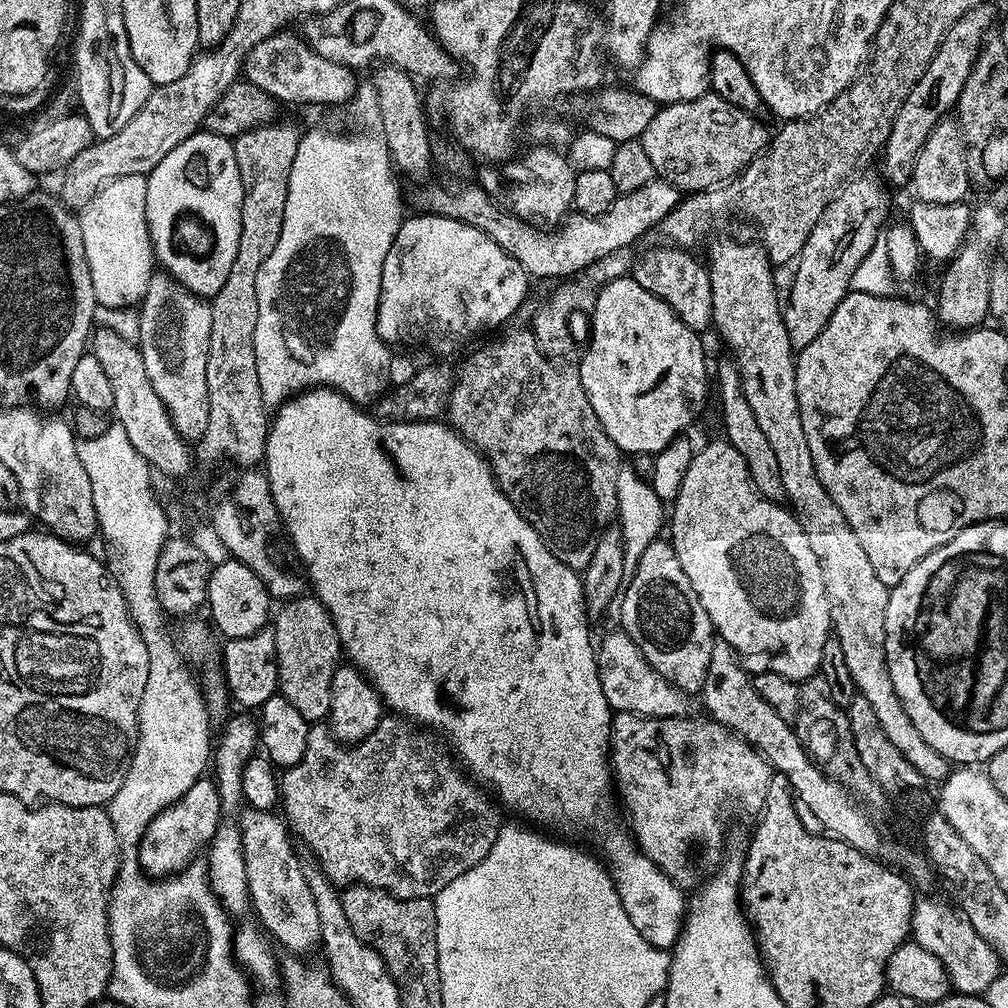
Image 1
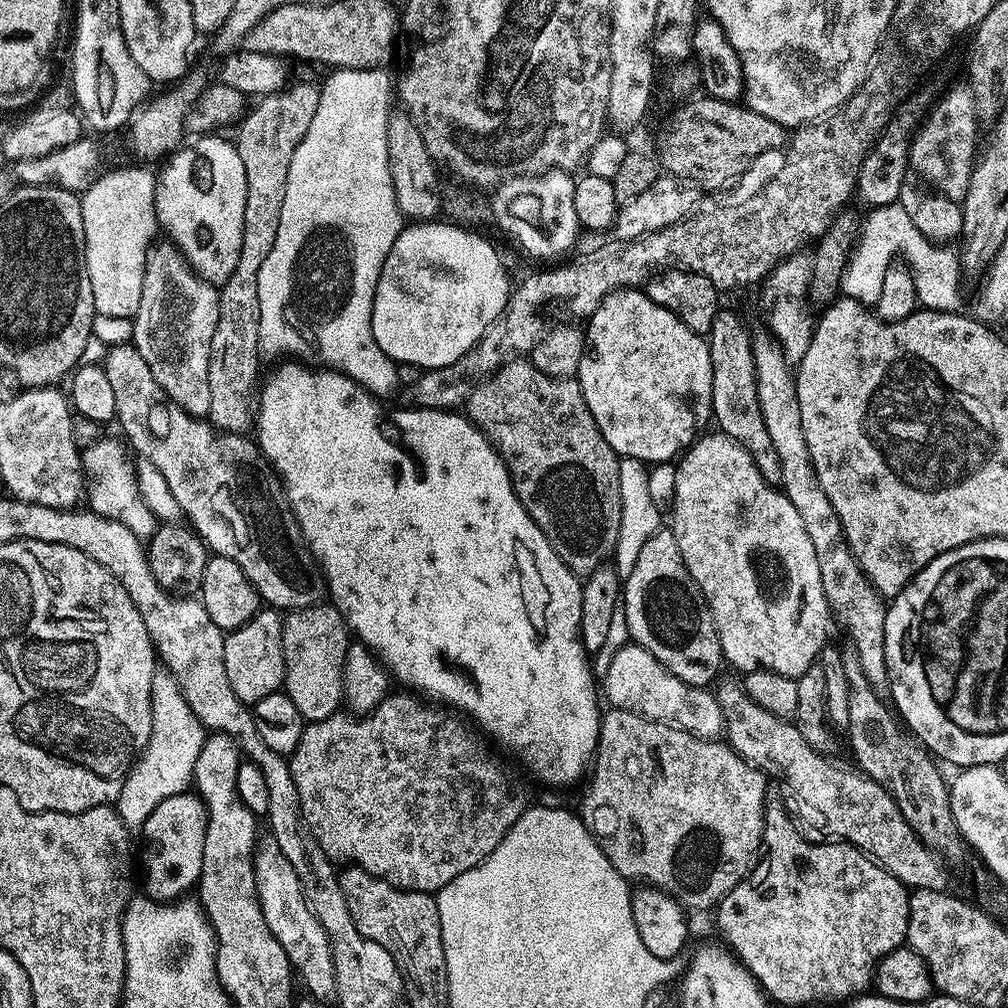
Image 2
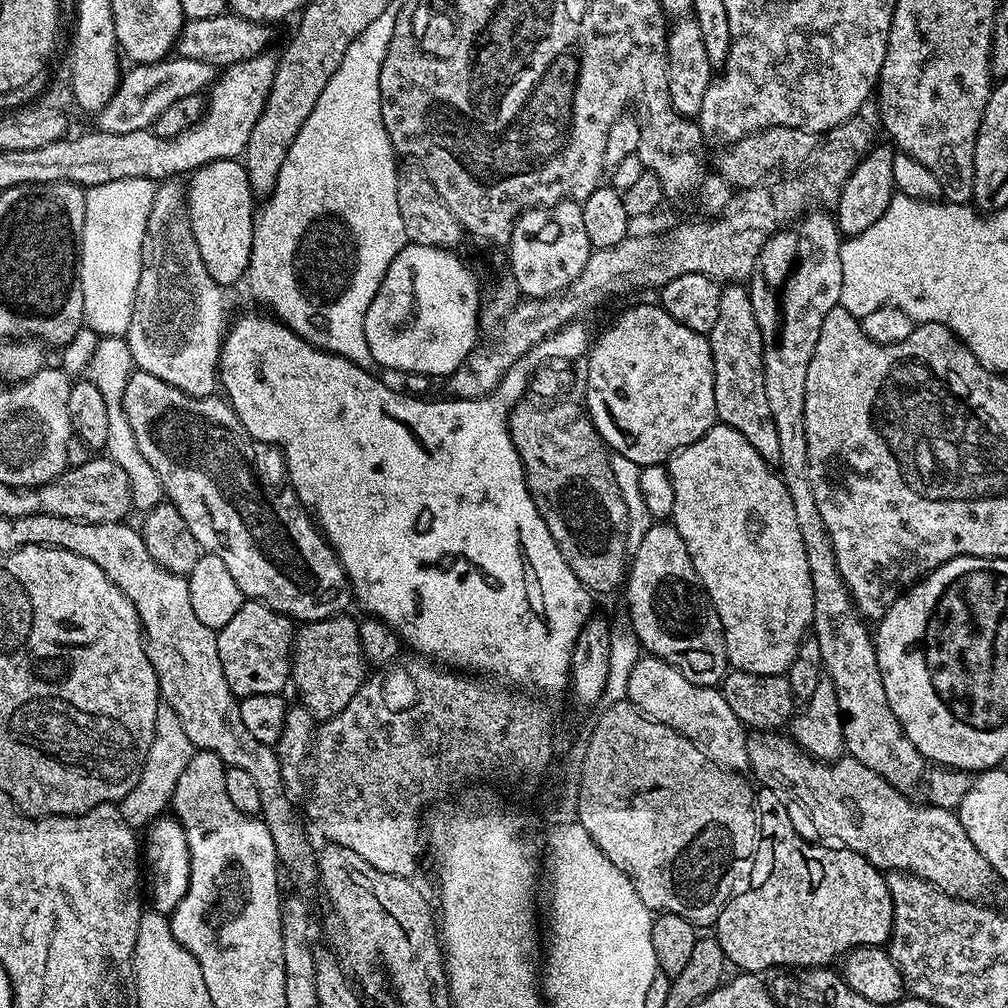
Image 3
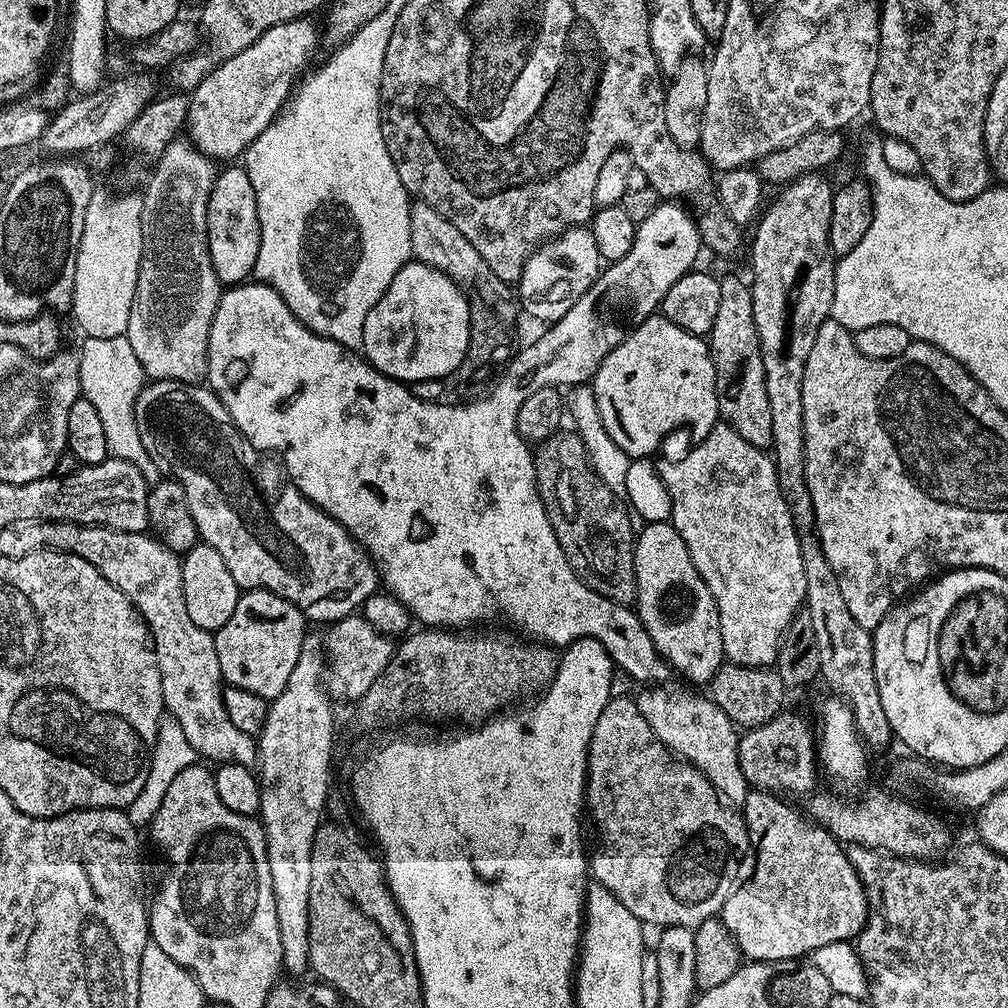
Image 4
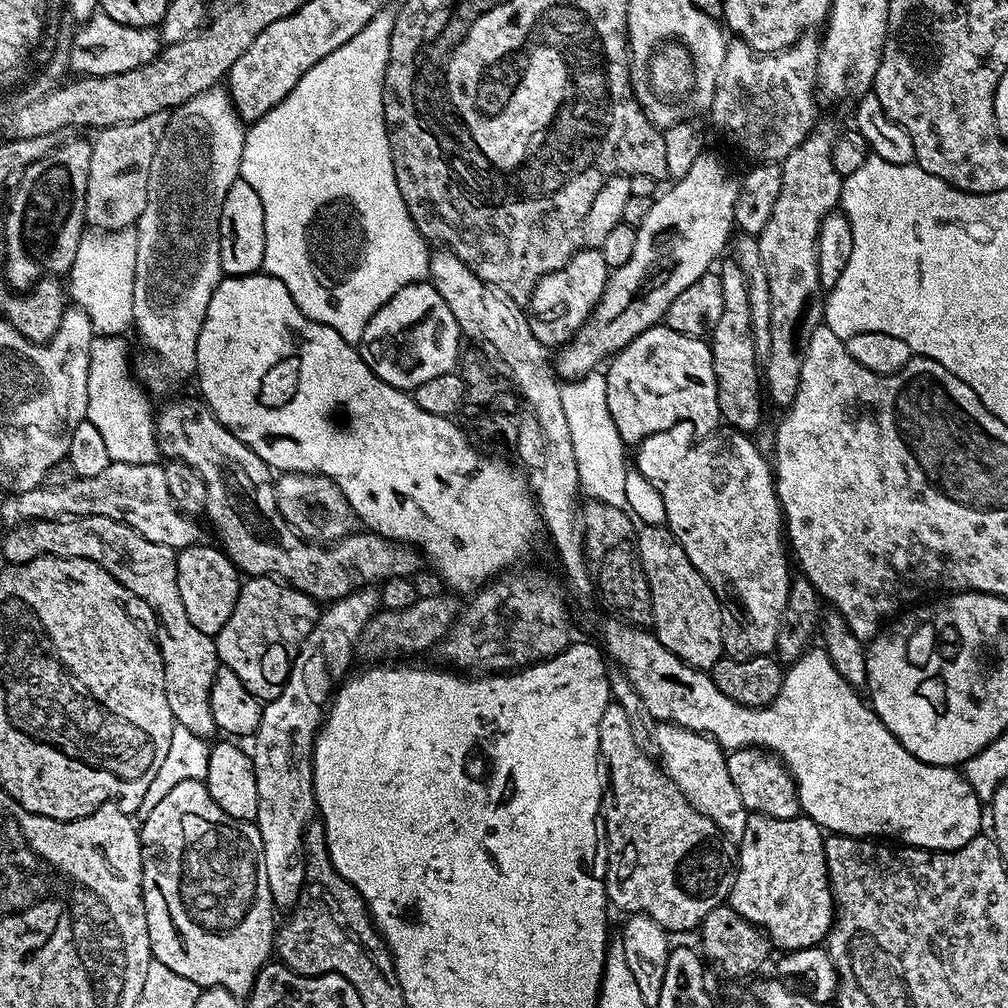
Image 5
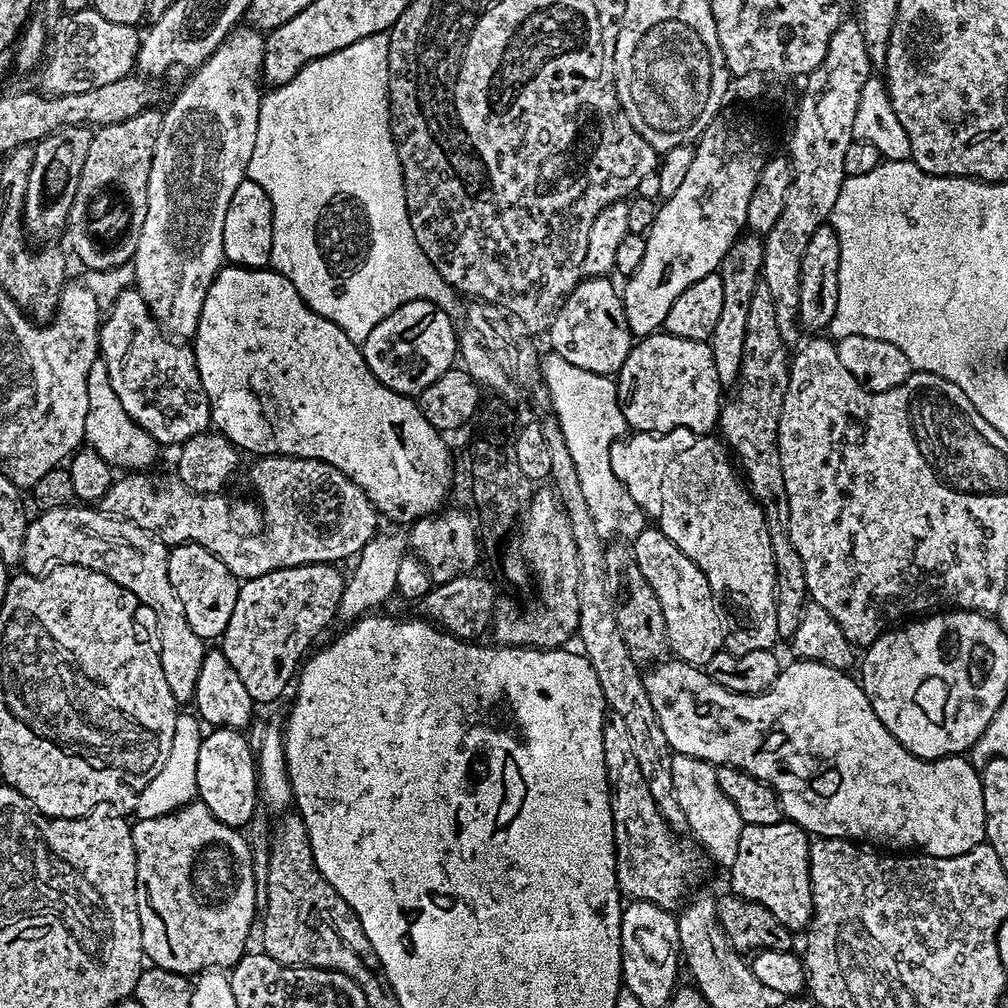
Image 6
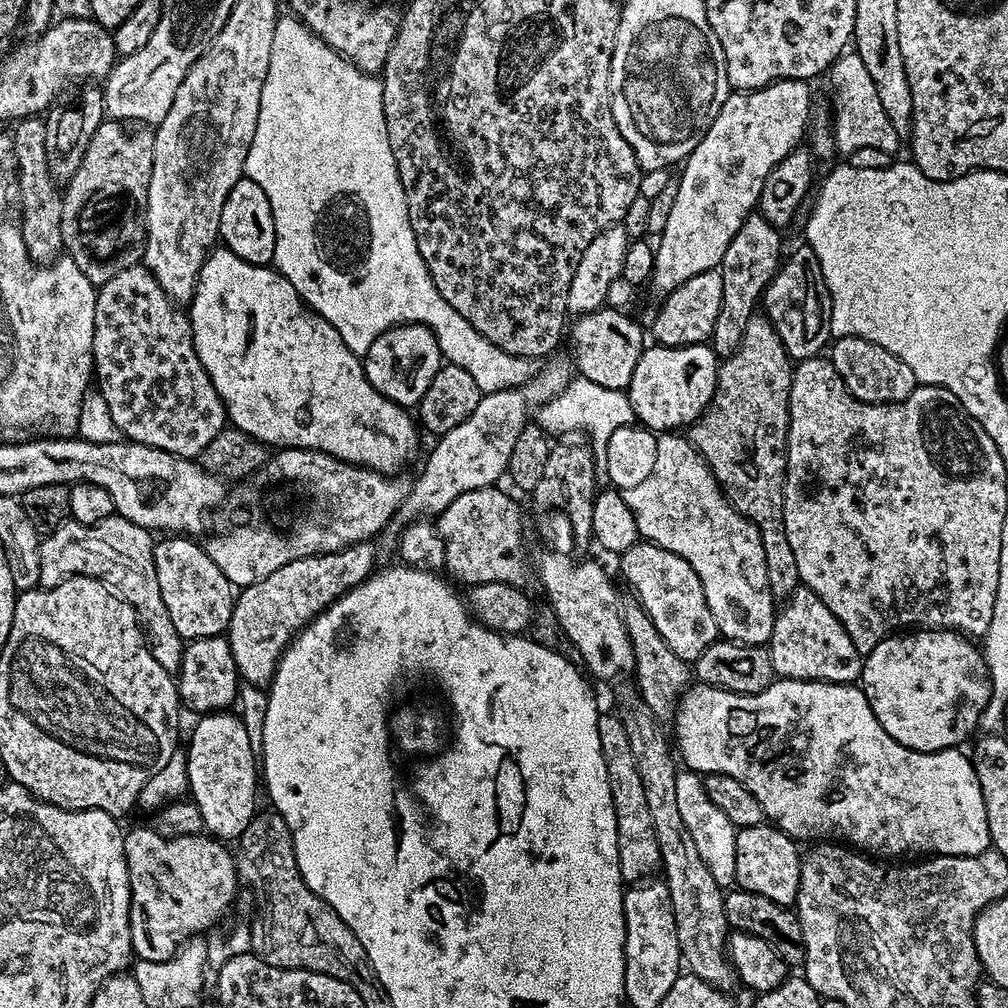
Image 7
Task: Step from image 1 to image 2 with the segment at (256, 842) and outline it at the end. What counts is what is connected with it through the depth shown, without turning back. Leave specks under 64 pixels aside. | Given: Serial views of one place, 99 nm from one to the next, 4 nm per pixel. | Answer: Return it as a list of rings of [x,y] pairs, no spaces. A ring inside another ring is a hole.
[[[271,838],[259,845],[256,853],[256,896],[260,899],[260,909],[266,918],[266,926],[270,926],[270,934],[278,938],[282,950],[286,950],[286,958],[292,964],[293,973],[308,987],[307,995],[321,1005],[336,1000],[336,974],[332,947],[328,941],[326,930],[314,918],[304,900],[302,886],[290,862],[286,862]]]

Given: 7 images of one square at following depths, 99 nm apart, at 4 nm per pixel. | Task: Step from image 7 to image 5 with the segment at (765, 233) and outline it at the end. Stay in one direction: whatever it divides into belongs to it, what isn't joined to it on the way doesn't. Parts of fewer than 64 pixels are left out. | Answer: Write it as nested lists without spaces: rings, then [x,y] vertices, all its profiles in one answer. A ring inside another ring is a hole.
[[[731,258],[719,265],[718,275],[722,282],[722,314],[718,317],[718,326],[714,326],[710,333],[712,361],[718,386],[718,410],[721,421],[729,429],[752,434],[761,427],[759,424],[764,420],[766,400],[762,395],[762,368],[758,360],[756,364],[758,353],[750,326],[746,278],[742,278],[742,270],[738,270],[735,260]]]

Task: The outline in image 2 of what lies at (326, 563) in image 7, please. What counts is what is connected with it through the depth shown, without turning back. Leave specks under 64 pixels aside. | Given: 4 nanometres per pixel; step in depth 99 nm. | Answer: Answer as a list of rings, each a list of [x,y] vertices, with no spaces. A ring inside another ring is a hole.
[[[268,606],[256,612],[242,626],[231,629],[224,637],[224,661],[226,678],[230,678],[230,690],[241,704],[254,706],[266,694],[281,691],[284,686],[284,651],[282,634],[284,622],[277,609]]]

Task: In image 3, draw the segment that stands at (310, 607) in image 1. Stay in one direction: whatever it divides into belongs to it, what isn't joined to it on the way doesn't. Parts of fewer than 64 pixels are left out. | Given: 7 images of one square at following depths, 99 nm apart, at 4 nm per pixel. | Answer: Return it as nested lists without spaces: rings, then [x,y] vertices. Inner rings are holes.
[[[341,614],[325,620],[310,620],[301,623],[294,632],[290,684],[293,689],[296,687],[302,707],[320,722],[346,710],[346,702],[354,698],[366,679],[366,657],[360,641],[360,626],[350,617]]]

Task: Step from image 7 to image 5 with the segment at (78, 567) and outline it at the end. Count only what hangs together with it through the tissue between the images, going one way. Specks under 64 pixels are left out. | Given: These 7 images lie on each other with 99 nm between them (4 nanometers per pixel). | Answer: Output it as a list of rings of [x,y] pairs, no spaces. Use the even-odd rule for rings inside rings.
[[[73,516],[71,518],[61,518],[58,520],[27,520],[25,524],[17,524],[7,529],[8,533],[4,536],[4,556],[8,564],[25,564],[39,556],[65,556],[66,558],[82,558],[94,562],[98,566],[102,566],[102,570],[106,570],[115,578],[124,589],[125,593],[137,596],[140,600],[145,600],[152,607],[154,615],[160,619],[160,636],[158,635],[158,647],[160,649],[160,657],[164,663],[164,681],[166,682],[166,702],[170,702],[170,710],[173,712],[173,718],[176,724],[186,726],[186,730],[193,731],[194,734],[205,738],[212,738],[217,735],[218,729],[214,722],[214,714],[210,714],[210,686],[214,682],[214,674],[218,667],[216,659],[216,642],[215,639],[206,634],[202,634],[202,630],[198,630],[198,626],[194,626],[194,622],[190,622],[190,617],[186,615],[186,606],[182,606],[182,594],[178,594],[178,574],[176,573],[176,552],[170,546],[158,546],[158,542],[150,542],[146,538],[142,538],[142,534],[138,534],[130,526],[126,526],[121,520],[114,518],[102,518],[101,516]]]

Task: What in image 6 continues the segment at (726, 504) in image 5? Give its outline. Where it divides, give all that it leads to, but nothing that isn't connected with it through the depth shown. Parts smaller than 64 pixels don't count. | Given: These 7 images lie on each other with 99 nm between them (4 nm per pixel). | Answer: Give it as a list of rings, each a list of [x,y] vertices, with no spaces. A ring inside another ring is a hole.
[[[704,434],[690,450],[678,454],[662,478],[661,496],[660,531],[706,574],[713,597],[722,605],[726,617],[723,647],[730,654],[771,649],[778,640],[778,622],[774,619],[776,571],[770,530],[723,439]]]

